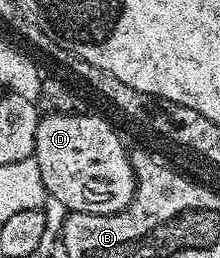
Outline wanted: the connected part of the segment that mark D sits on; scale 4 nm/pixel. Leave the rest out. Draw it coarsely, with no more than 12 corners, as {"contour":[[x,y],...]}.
{"contour":[[98,115],[38,122],[33,158],[69,212],[114,214],[135,193],[117,131]]}

